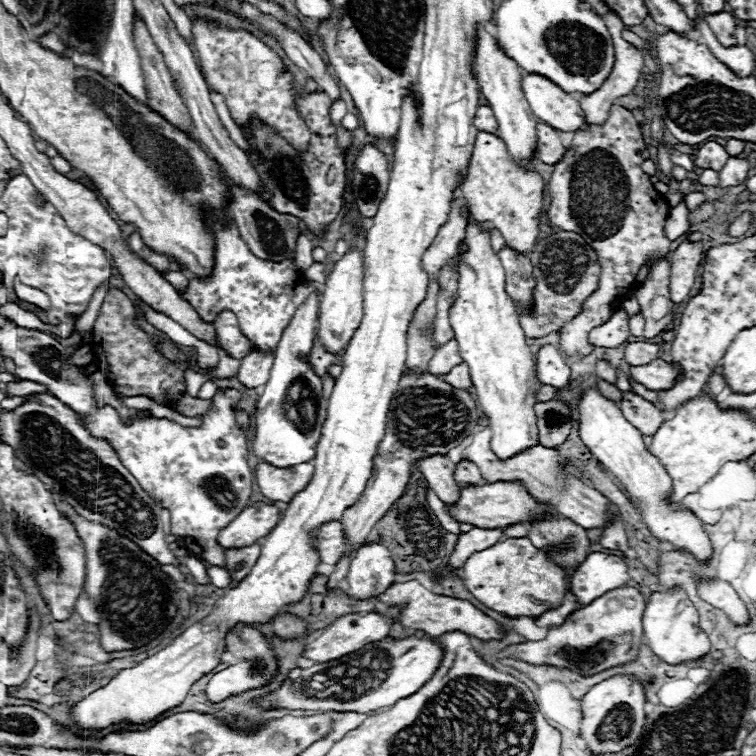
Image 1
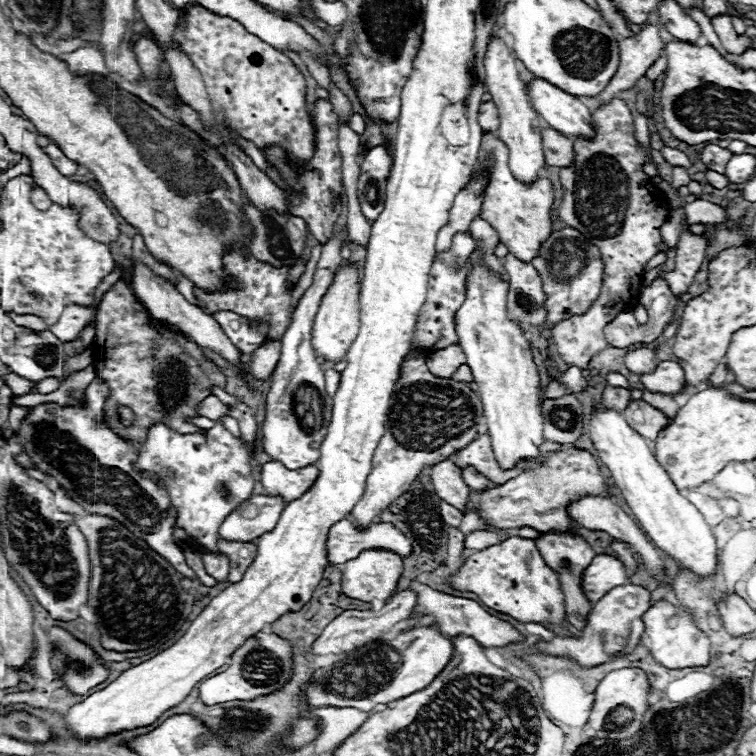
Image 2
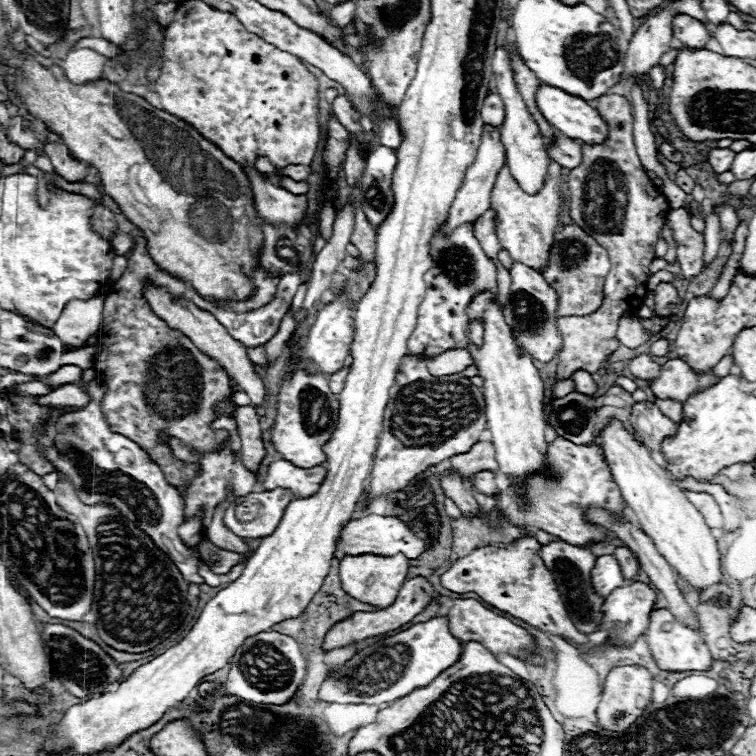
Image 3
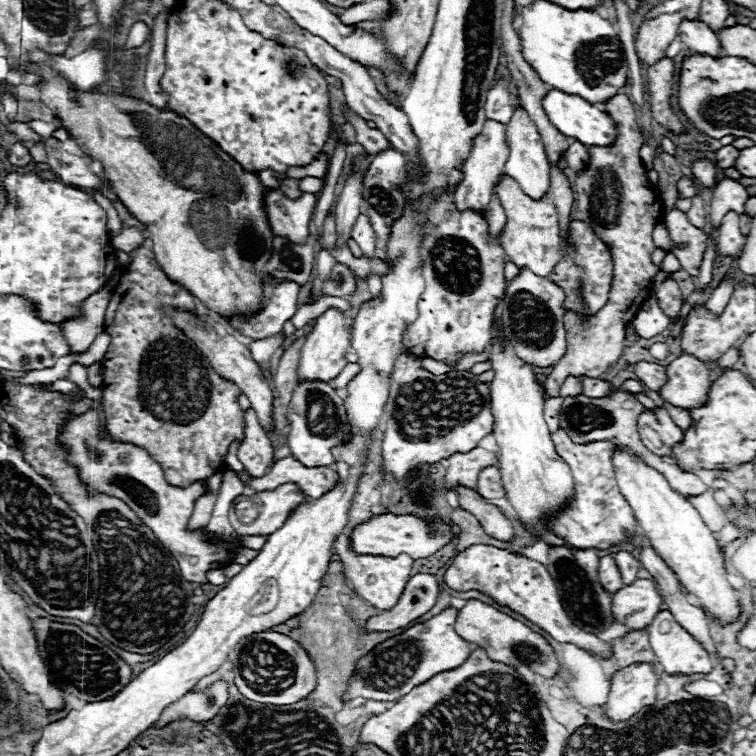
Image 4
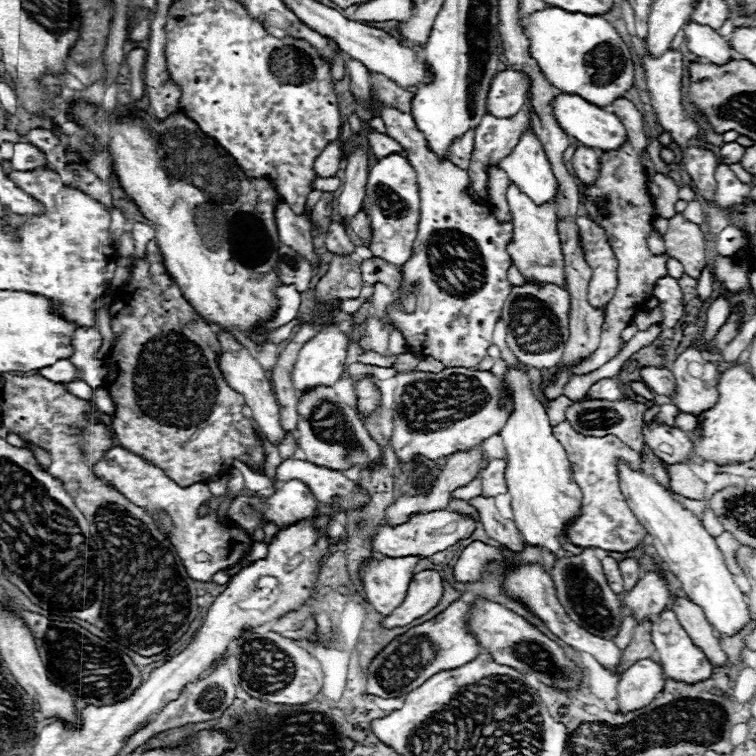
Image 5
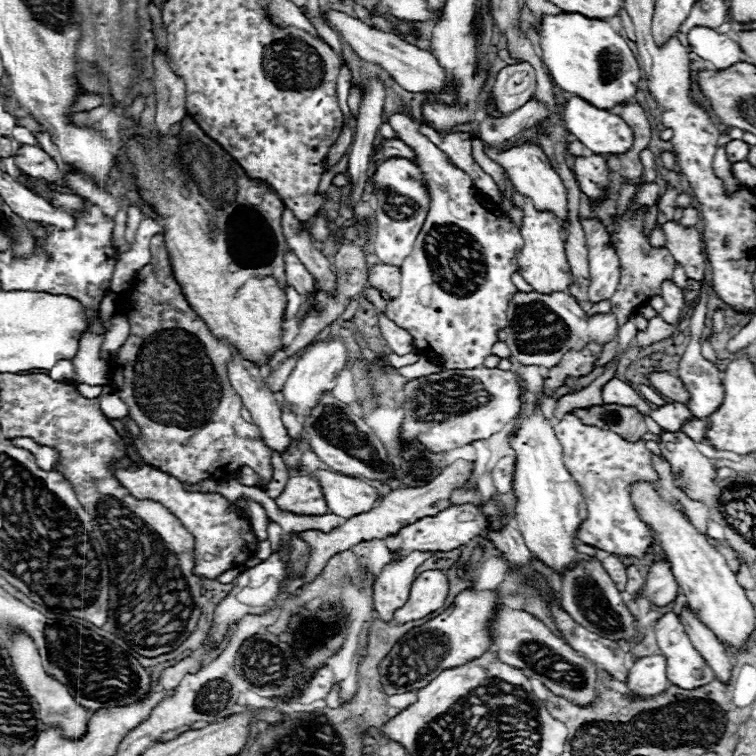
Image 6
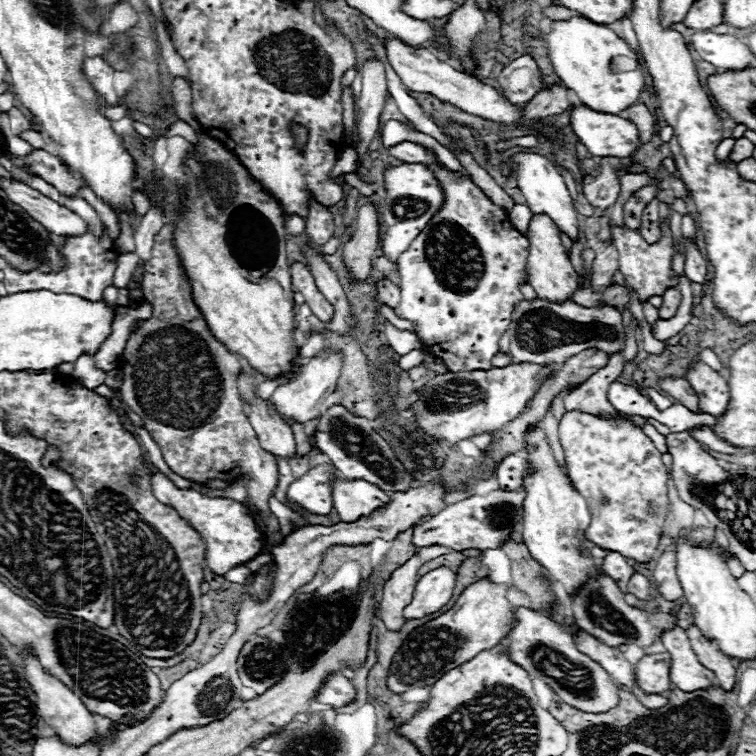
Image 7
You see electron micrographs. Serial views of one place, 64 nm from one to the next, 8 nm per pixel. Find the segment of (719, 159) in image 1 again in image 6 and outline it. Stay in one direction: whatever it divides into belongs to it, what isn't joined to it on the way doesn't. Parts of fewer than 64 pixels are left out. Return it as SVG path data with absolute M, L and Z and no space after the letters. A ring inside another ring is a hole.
M732 140L726 146L726 154L728 154L728 160L732 164L734 162L740 162L740 158L746 158L748 156L748 150L750 150L750 146L744 140Z

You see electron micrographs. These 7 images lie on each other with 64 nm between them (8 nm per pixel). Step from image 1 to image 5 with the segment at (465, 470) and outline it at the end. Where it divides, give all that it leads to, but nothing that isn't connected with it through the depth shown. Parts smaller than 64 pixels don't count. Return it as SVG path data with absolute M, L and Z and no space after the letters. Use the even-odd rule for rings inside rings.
M506 458L494 460L488 464L486 470L482 470L482 488L484 496L498 496L506 494Z

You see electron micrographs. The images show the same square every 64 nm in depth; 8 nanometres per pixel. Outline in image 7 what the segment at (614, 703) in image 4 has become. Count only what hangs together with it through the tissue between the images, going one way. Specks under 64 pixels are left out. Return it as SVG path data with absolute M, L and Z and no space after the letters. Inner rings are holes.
M650 654L638 660L636 682L648 694L662 694L670 690L670 654Z

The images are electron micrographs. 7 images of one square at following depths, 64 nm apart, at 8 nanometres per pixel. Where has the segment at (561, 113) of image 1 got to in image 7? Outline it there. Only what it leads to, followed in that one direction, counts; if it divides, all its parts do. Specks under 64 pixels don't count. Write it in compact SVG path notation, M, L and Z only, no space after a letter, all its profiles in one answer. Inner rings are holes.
M574 106L572 128L580 142L598 158L628 158L640 148L638 128L616 114Z

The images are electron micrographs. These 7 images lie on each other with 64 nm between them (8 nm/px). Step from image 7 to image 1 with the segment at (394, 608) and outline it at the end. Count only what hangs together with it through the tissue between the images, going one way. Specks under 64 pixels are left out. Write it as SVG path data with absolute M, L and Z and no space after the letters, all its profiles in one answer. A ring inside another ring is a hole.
M366 544L352 558L348 570L348 584L352 592L346 592L358 600L370 600L380 596L394 584L396 564L392 560L392 552L382 544Z

